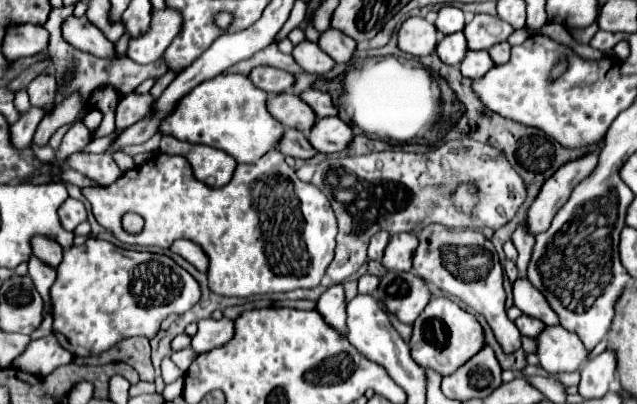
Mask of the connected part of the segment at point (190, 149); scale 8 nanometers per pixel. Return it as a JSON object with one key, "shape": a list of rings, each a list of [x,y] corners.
{"shape":[[[164,135],[160,141],[160,153],[168,155],[184,155],[198,181],[206,183],[208,187],[222,187],[230,183],[236,171],[236,159],[226,155],[226,151],[218,151],[206,145],[190,145],[174,139],[172,135]]]}

